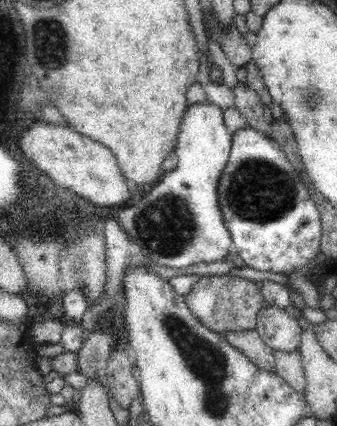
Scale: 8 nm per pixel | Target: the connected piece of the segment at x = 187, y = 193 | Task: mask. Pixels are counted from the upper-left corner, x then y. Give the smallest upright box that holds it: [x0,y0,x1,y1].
[118,101,232,269]

